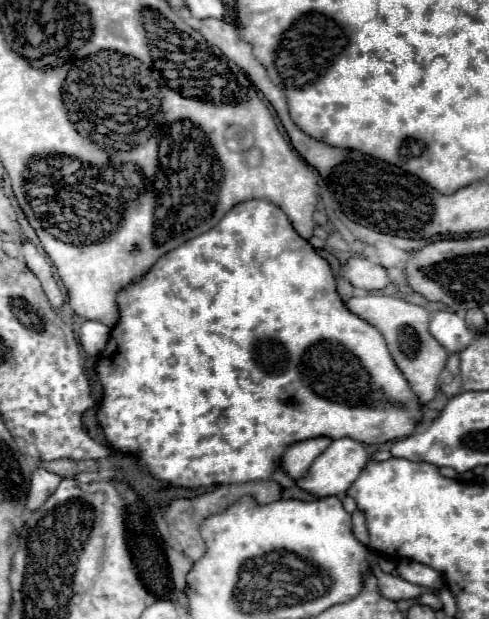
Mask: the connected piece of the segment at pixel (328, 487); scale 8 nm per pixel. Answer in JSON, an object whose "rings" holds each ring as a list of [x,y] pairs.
{"rings":[[[336,439],[332,445],[314,459],[308,473],[296,485],[314,495],[342,495],[350,489],[354,479],[368,463],[362,443],[354,439]]]}

